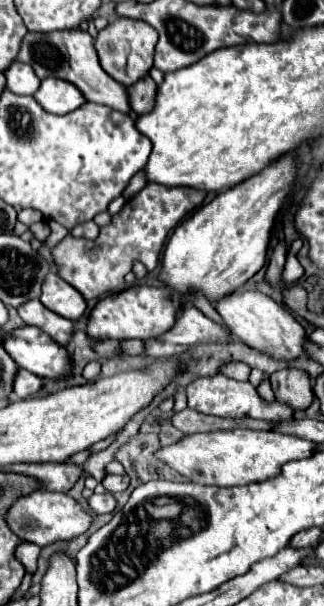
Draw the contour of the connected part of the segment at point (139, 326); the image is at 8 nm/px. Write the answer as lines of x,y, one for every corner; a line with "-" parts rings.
131,285
125,291
103,297
91,311
87,321
87,335
91,339
151,339
169,331
181,303
169,299
169,291
161,287

